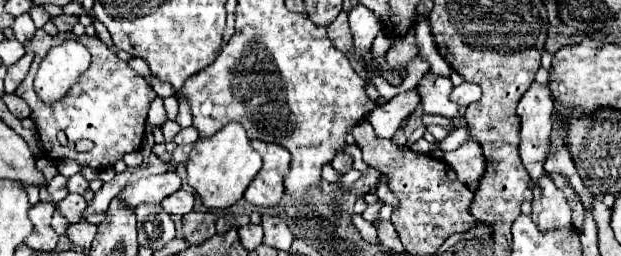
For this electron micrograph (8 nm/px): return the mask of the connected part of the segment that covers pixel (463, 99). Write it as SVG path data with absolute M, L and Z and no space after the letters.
M463 82L461 86L455 86L451 92L451 100L459 106L469 106L481 98L481 88L471 82Z

